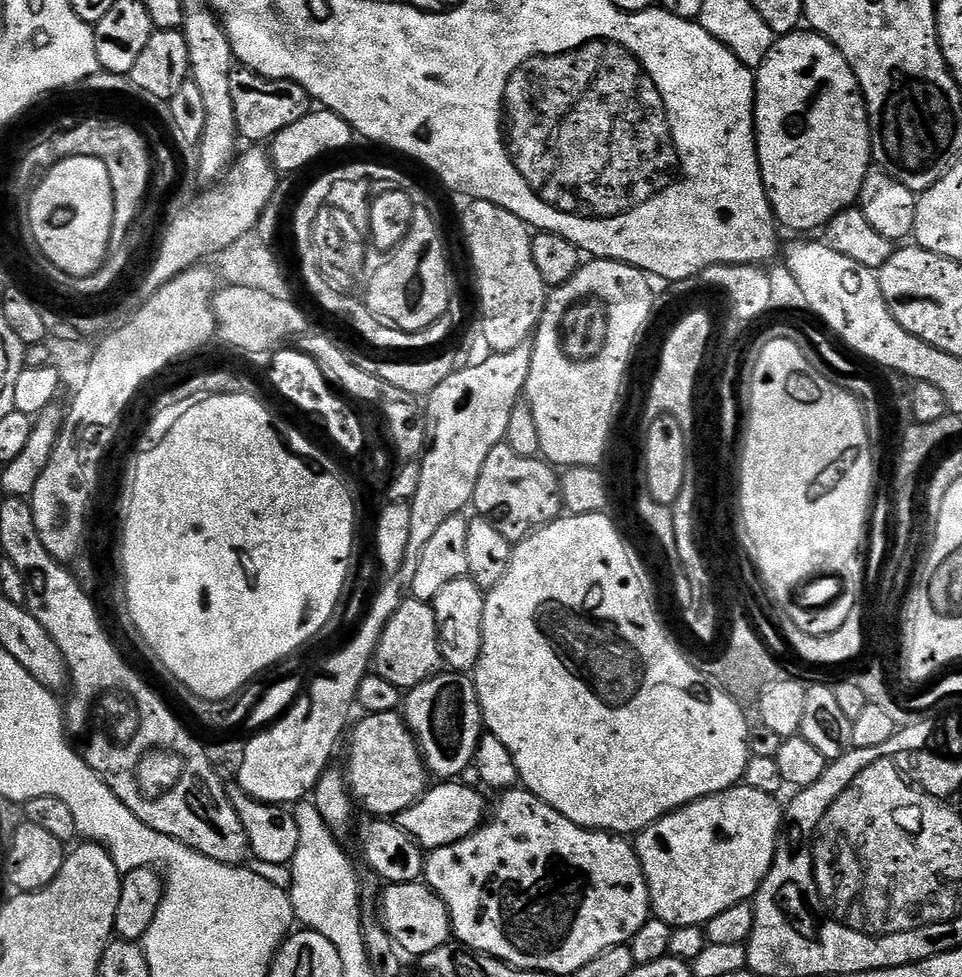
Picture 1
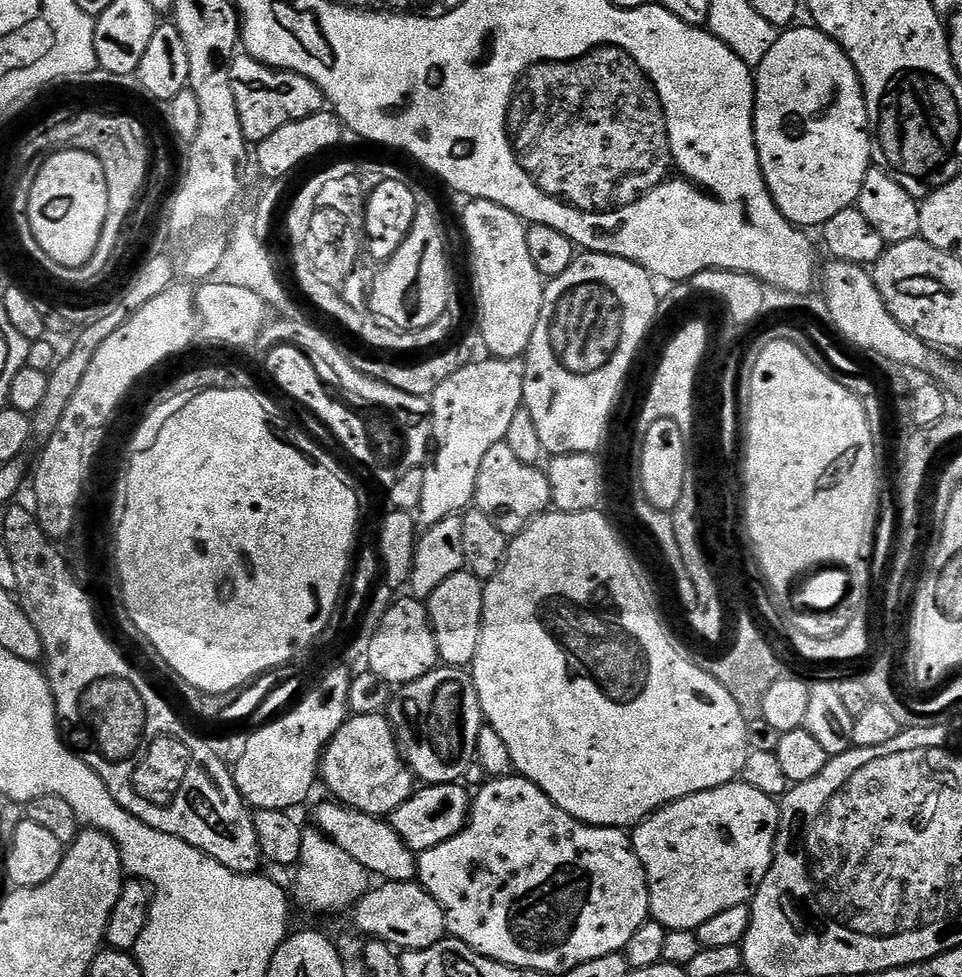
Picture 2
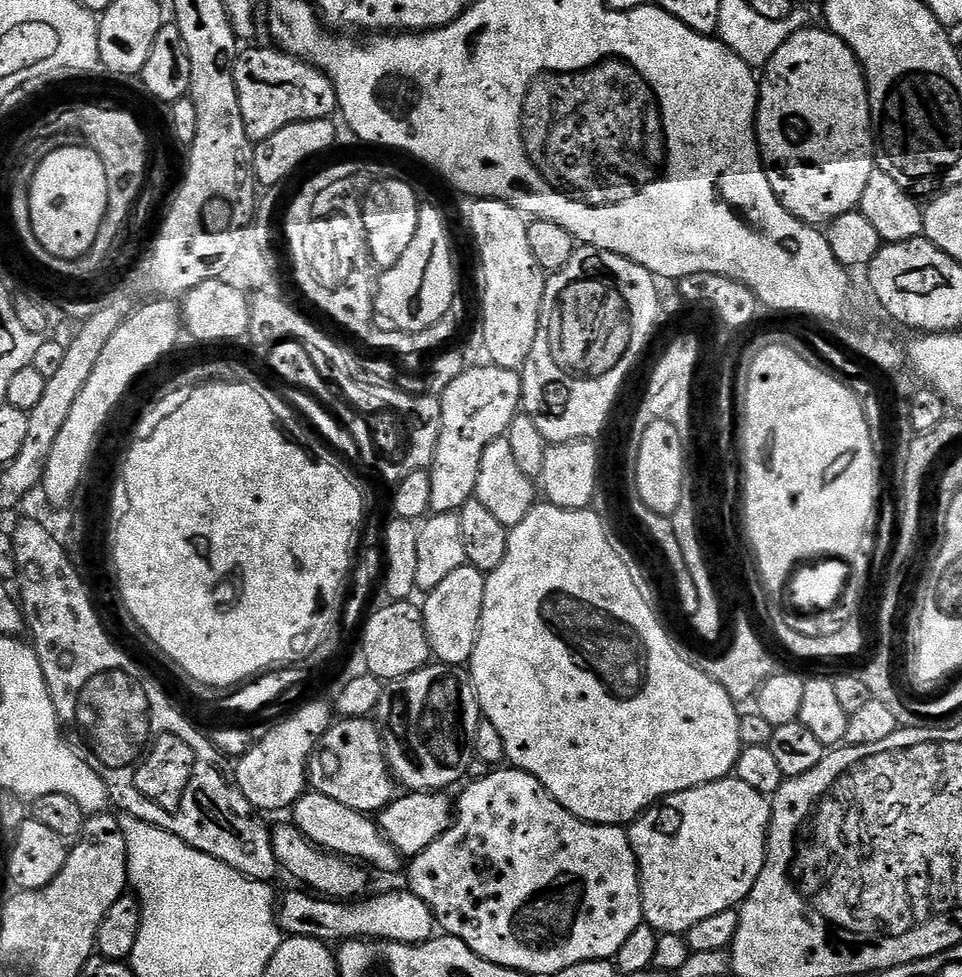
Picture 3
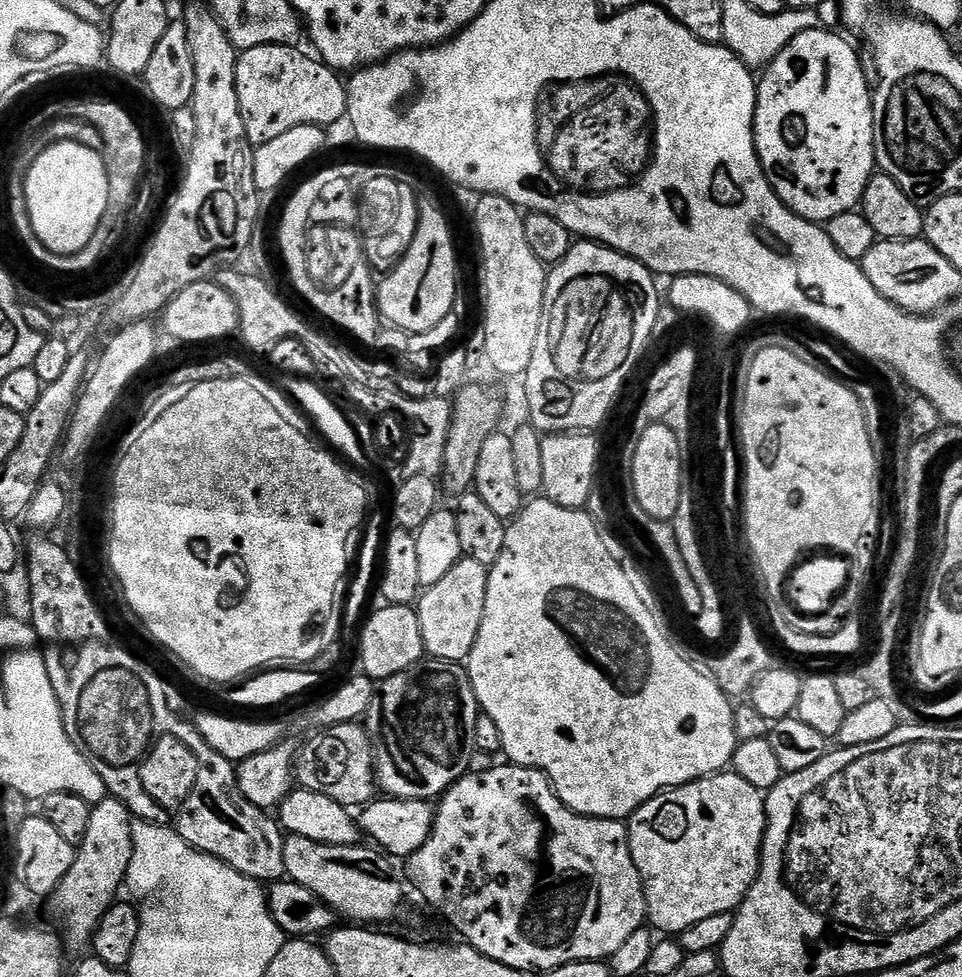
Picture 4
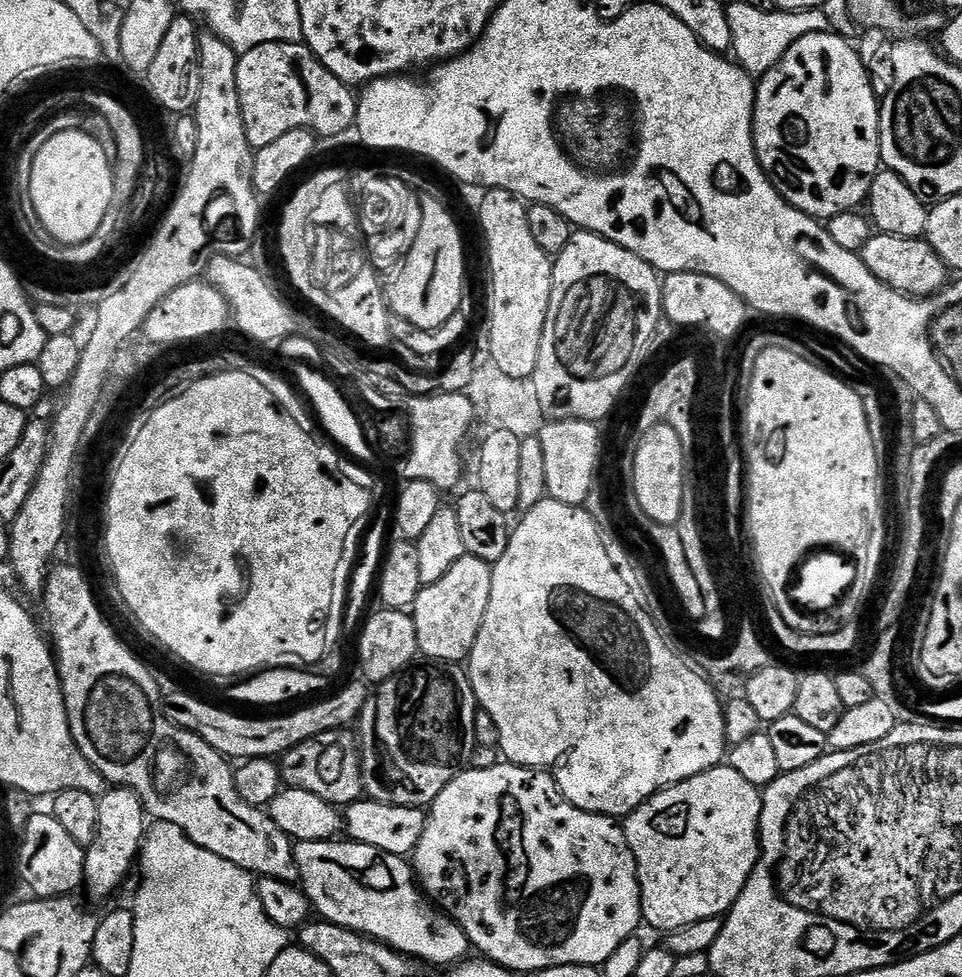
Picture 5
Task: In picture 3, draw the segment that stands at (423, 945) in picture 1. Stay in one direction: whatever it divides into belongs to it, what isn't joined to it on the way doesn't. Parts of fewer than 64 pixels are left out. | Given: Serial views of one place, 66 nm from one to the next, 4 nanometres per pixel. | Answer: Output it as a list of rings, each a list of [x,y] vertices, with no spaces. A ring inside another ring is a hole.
[[[300,890],[304,892],[288,892],[285,896],[281,895],[278,900],[278,919],[279,925],[288,936],[301,936],[302,938],[314,938],[315,940],[322,940],[325,942],[343,942],[346,940],[374,940],[377,942],[387,942],[393,940],[394,942],[402,942],[403,944],[424,944],[426,941],[431,940],[438,932],[438,921],[435,912],[431,906],[424,902],[418,894],[411,890],[403,890],[404,892],[386,892],[382,896],[376,896],[370,900],[369,898],[356,898],[351,902],[341,902],[336,898],[325,898],[323,895],[317,894],[311,890]]]

